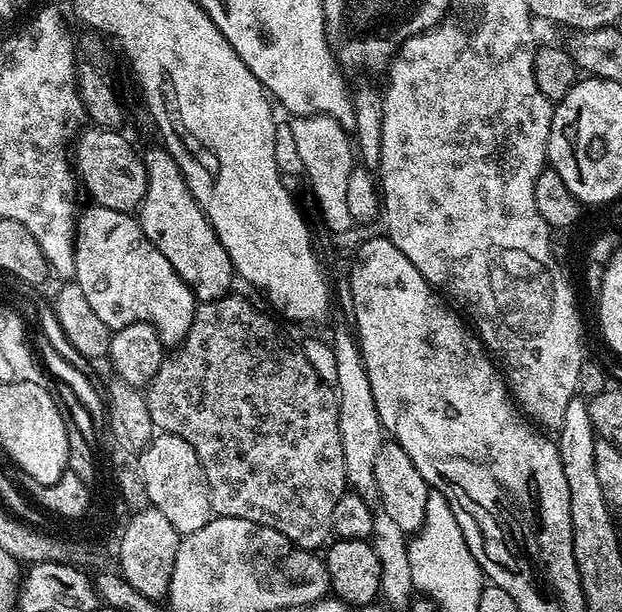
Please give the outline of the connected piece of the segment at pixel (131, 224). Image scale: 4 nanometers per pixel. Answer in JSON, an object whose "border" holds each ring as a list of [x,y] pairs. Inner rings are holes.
{"border":[[[96,205],[82,210],[77,216],[77,236],[73,239],[75,249],[75,273],[73,279],[83,289],[83,297],[87,297],[87,305],[95,309],[99,321],[107,325],[110,332],[123,329],[127,325],[136,323],[149,323],[161,338],[166,348],[173,349],[181,344],[193,324],[197,312],[198,299],[193,295],[192,289],[181,280],[171,269],[171,261],[159,253],[151,241],[143,233],[140,222],[128,211],[116,211]]]}

